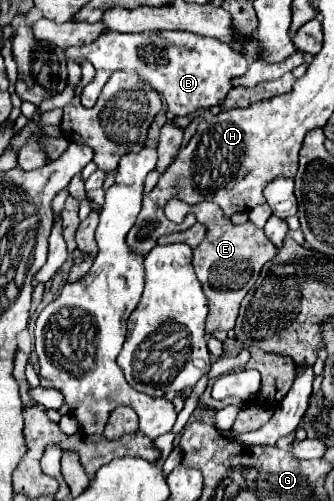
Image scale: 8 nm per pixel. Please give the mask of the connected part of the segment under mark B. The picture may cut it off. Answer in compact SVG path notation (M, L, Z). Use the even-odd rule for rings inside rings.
M104 30L92 44L68 48L66 58L90 60L96 68L94 80L82 90L82 104L86 108L96 104L96 98L104 88L104 84L108 82L108 78L120 70L148 82L156 90L156 94L166 102L168 110L174 116L188 116L196 110L218 106L220 100L230 90L230 80L242 76L248 68L248 60L222 40L200 36L198 48L190 50L172 44L168 38L162 36L162 32L152 32L152 30L134 32L134 34Z

